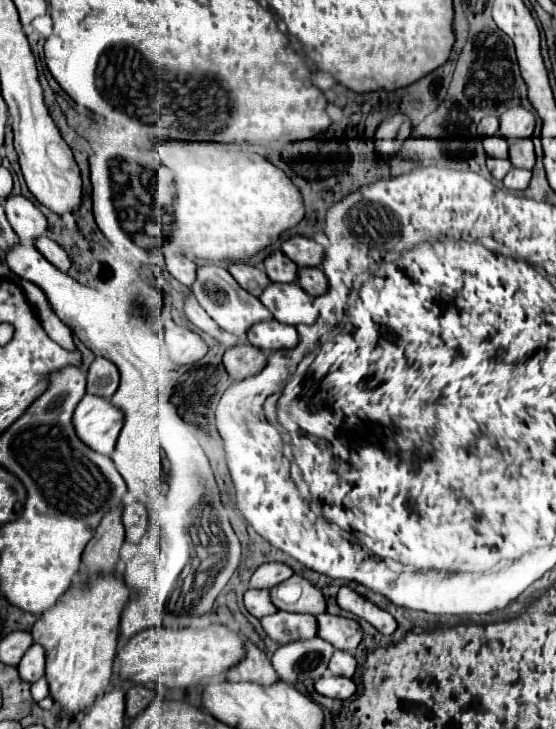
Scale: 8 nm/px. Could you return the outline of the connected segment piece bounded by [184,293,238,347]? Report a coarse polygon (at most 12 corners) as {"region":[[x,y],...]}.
{"region":[[192,293],[184,299],[184,315],[204,333],[224,343],[238,343],[208,317]]}

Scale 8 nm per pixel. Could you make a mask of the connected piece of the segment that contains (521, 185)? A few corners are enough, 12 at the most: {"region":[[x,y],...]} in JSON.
{"region":[[512,167],[504,177],[506,189],[522,191],[528,187],[532,171]]}

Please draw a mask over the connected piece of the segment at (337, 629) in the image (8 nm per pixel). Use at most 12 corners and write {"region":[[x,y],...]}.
{"region":[[322,613],[318,637],[354,653],[362,629],[354,619]]}

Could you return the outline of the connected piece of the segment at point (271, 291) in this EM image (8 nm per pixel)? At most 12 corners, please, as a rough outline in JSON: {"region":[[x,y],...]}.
{"region":[[270,283],[258,299],[286,325],[318,317],[298,283]]}

